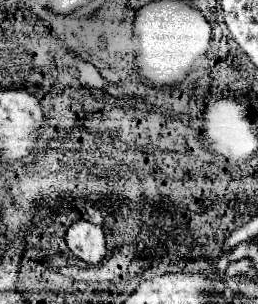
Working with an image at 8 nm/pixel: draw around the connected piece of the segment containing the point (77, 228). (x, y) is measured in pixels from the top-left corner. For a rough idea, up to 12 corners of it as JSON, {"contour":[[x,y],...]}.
{"contour":[[73,223],[65,243],[89,265],[107,255],[103,227]]}

